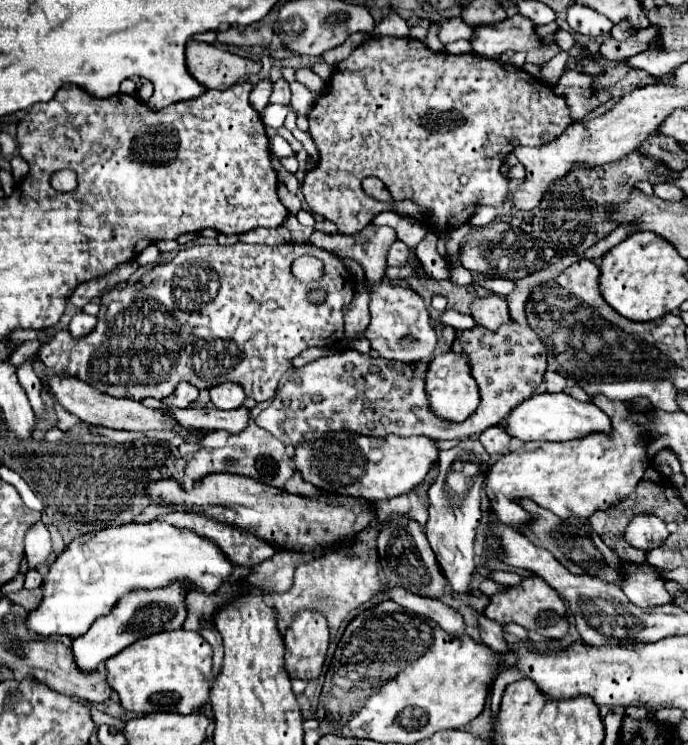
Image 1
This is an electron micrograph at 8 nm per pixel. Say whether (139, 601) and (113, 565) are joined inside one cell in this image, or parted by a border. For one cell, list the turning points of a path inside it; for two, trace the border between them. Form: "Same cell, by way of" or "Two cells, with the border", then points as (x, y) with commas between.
Two cells, with the border (103, 618), (109, 615), (117, 606), (117, 603), (120, 603), (120, 600), (129, 593), (138, 590), (165, 588), (170, 586), (170, 584), (175, 584)

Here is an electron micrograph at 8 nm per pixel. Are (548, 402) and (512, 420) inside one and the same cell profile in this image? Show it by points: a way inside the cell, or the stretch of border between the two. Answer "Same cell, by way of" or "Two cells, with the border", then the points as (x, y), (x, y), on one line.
Same cell, by way of (530, 408)

